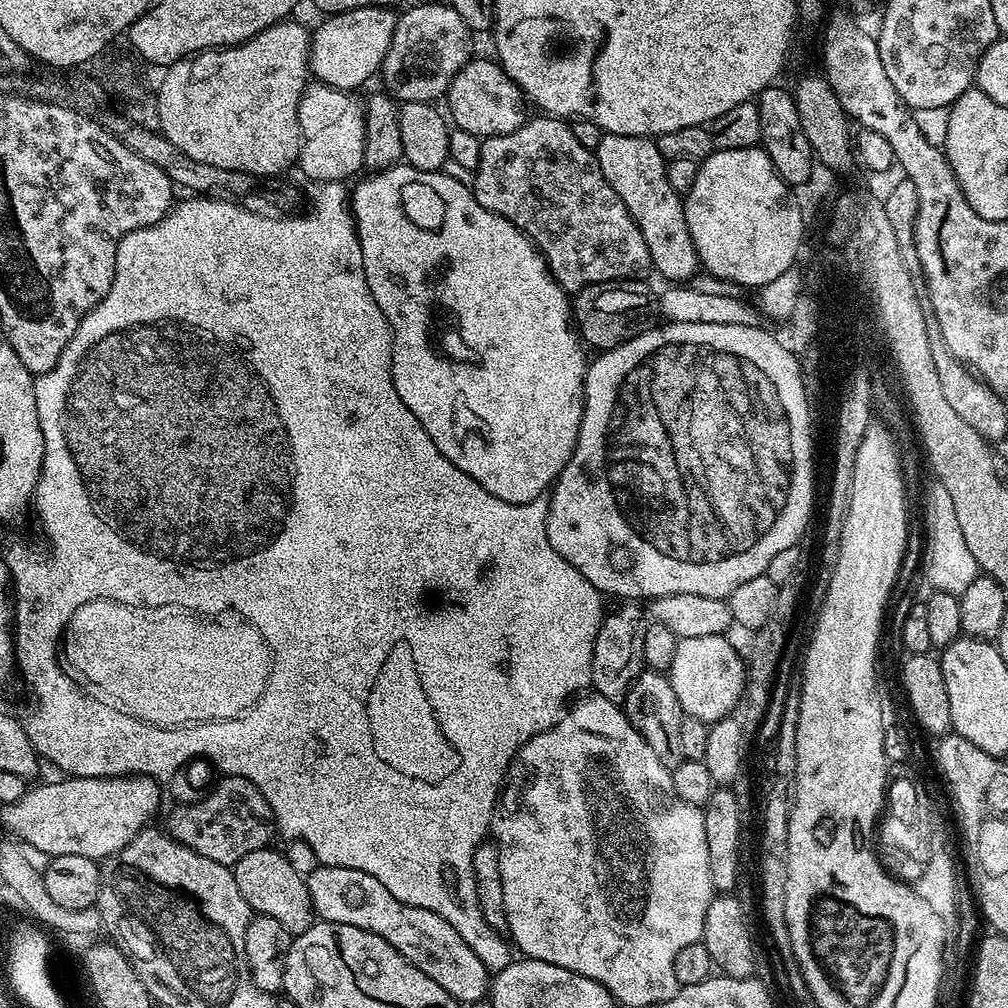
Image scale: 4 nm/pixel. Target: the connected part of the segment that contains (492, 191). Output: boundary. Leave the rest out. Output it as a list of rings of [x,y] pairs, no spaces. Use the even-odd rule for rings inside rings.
[[[547,114],[537,117],[537,120],[525,119],[522,126],[509,132],[481,139],[480,161],[470,185],[476,201],[486,206],[486,210],[505,216],[512,225],[526,233],[544,257],[552,277],[569,294],[591,284],[628,282],[640,278],[636,276],[649,271],[652,263],[646,240],[642,238],[634,218],[630,218],[622,198],[618,198],[610,182],[606,182],[593,149],[582,146],[563,119]]]

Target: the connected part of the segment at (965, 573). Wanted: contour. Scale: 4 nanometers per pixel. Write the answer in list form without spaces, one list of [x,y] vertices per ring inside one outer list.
[[[932,482],[924,492],[924,580],[932,592],[960,596],[977,575],[974,554],[970,554],[970,546],[966,546],[962,526],[958,526],[958,514],[954,514],[954,502],[939,482]]]

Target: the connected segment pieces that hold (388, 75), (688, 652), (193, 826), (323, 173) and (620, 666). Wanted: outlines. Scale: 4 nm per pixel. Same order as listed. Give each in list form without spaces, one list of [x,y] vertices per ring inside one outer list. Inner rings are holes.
[[[451,3],[444,4],[416,4],[413,8],[402,11],[396,17],[396,25],[392,34],[384,62],[382,65],[382,77],[384,76],[383,87],[397,101],[422,100],[425,102],[436,102],[447,93],[448,83],[458,74],[462,65],[468,63],[472,52],[473,29],[462,22],[462,14],[452,8]]]
[[[706,634],[702,638],[678,639],[678,650],[674,654],[670,679],[674,694],[685,716],[698,718],[709,726],[724,716],[737,711],[736,703],[741,703],[746,692],[746,664],[736,653],[727,635]]]
[[[221,775],[212,785],[212,789],[196,804],[181,804],[173,807],[173,812],[168,816],[166,831],[173,840],[182,846],[192,848],[198,854],[210,858],[210,862],[233,865],[238,862],[238,858],[246,858],[250,850],[269,847],[268,840],[274,833],[274,817],[272,807],[266,802],[266,798],[256,787],[244,776]]]
[[[319,82],[305,87],[304,97],[300,100],[298,126],[300,127],[300,155],[298,168],[301,168],[312,180],[323,182],[344,182],[347,176],[364,168],[364,117],[366,108],[363,103],[355,100],[351,91],[332,88]]]
[[[625,603],[625,608],[616,608],[607,613],[598,630],[592,655],[592,683],[595,695],[610,702],[620,704],[630,690],[630,686],[645,671],[642,654],[642,638],[646,627],[646,612],[635,603]]]

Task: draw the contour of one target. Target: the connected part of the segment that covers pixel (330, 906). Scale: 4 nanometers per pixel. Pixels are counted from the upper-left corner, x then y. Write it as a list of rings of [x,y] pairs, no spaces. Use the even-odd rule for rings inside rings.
[[[320,864],[312,873],[307,873],[308,889],[312,899],[313,913],[323,923],[358,926],[358,930],[370,930],[381,936],[386,943],[394,946],[422,974],[434,978],[446,994],[450,994],[461,1005],[471,1006],[476,1001],[483,1001],[484,987],[488,984],[490,973],[484,963],[462,942],[458,930],[442,919],[439,912],[425,908],[415,908],[398,902],[378,878],[360,870],[334,867]]]

